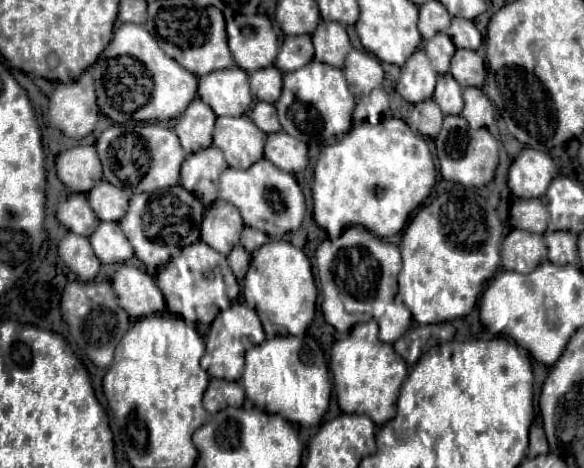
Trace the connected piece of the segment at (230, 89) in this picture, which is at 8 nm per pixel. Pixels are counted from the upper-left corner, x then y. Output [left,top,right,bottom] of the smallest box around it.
[197,66,253,116]

